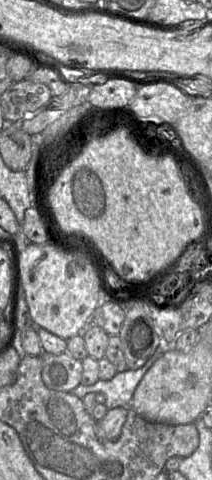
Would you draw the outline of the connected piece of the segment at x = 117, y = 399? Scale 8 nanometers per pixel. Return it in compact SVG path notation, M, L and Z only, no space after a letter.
M160 339L160 344L155 353L147 360L147 362L136 370L126 370L118 372L110 380L99 379L96 383L91 385L79 384L70 393L74 394L80 399L90 392L101 392L105 395L105 406L107 410L116 407L129 407L133 397L133 393L140 383L145 373L154 365L154 363L168 350L171 345Z

